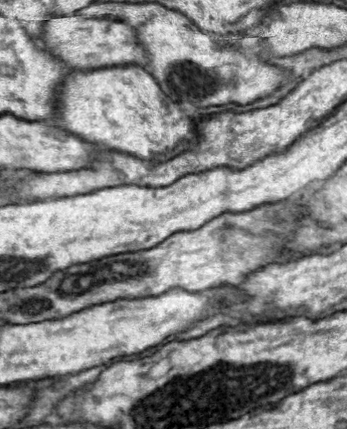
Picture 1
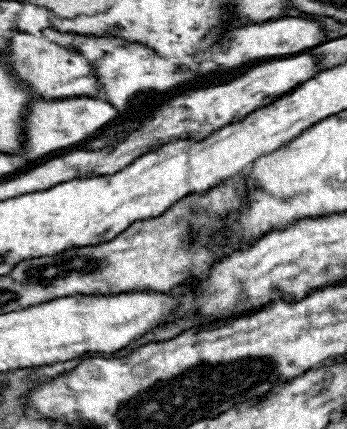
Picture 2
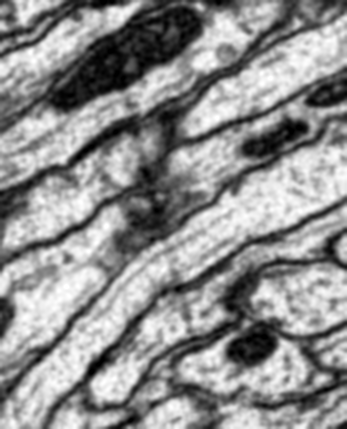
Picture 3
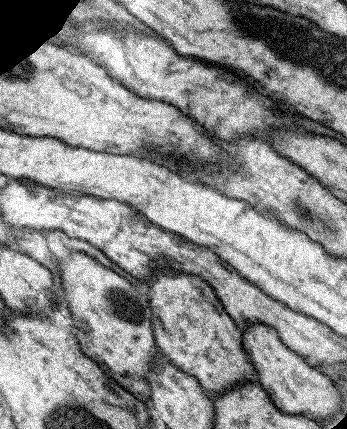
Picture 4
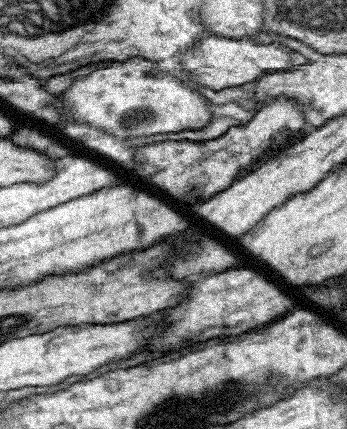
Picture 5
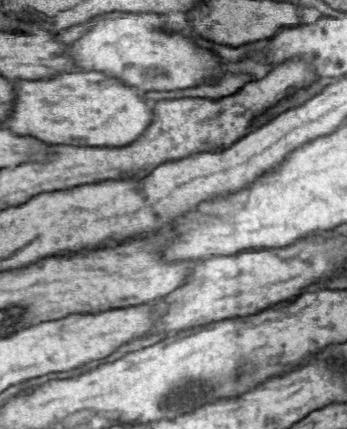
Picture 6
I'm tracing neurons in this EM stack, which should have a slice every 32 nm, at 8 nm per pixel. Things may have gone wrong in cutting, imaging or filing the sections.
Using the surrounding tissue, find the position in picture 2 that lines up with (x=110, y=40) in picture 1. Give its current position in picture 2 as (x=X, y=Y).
(x=75, y=72)

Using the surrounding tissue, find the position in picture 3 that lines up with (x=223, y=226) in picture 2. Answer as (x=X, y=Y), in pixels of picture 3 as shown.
(x=127, y=219)

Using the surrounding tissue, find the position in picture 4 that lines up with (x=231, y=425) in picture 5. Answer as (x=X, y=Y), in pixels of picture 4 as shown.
(x=309, y=20)

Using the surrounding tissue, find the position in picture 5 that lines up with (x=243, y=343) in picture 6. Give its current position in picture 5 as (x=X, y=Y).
(x=232, y=366)

